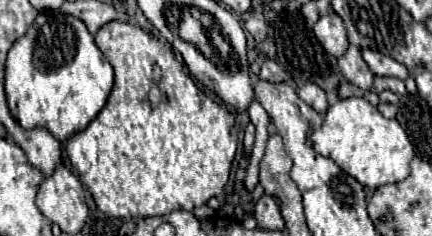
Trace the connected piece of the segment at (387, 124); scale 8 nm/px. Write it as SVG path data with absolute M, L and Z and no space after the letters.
M346 98L332 104L324 116L324 124L312 134L312 144L318 154L332 158L368 188L402 182L410 174L410 160L414 158L414 148L398 120L384 118L378 108L364 98Z

